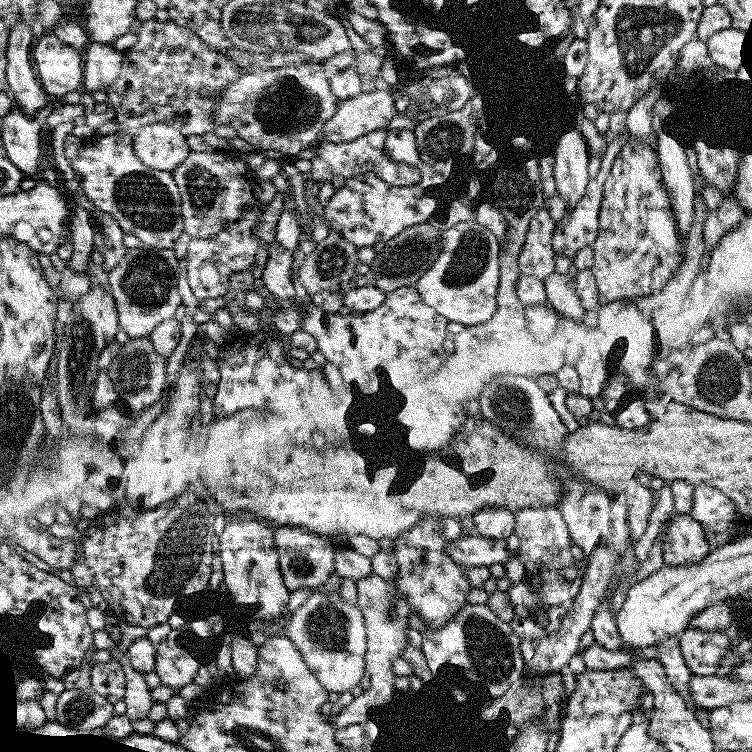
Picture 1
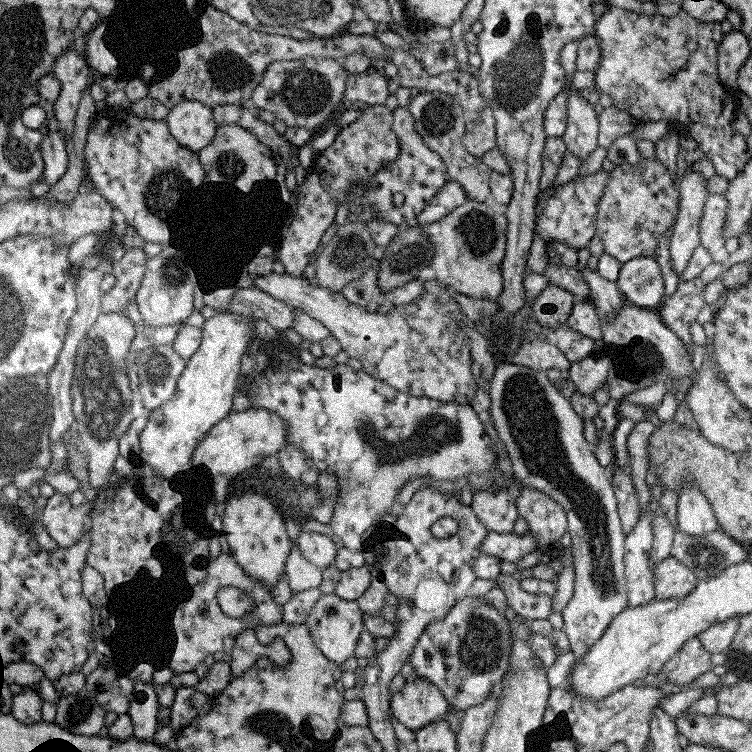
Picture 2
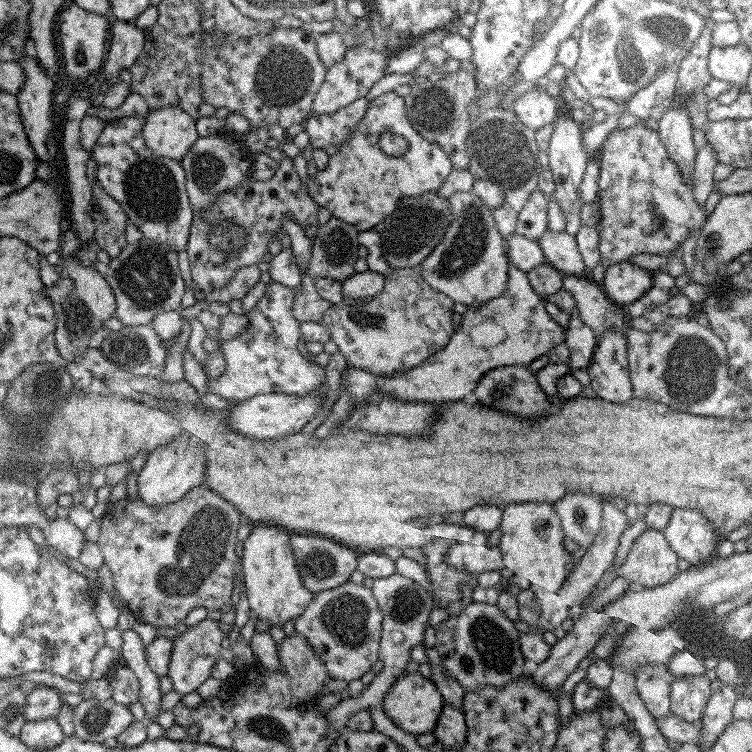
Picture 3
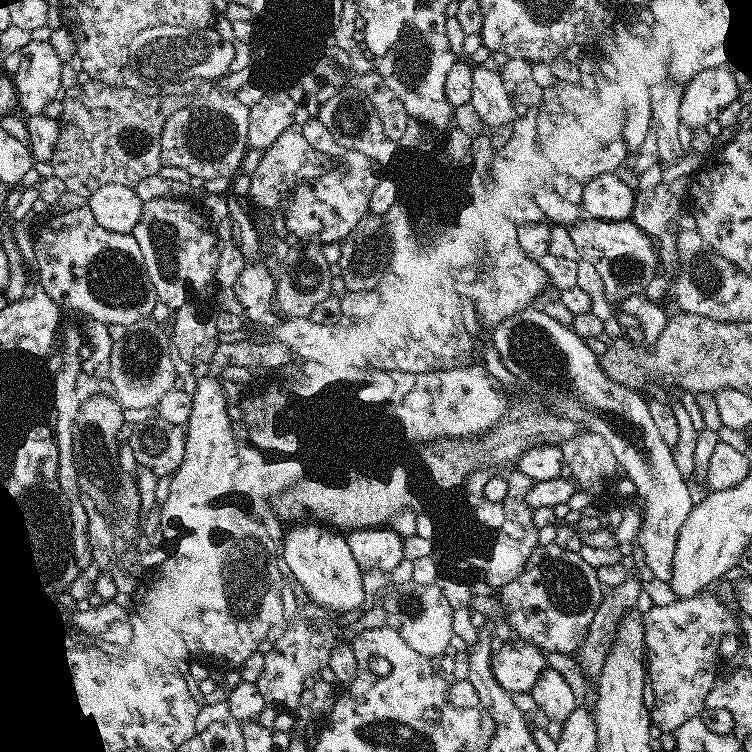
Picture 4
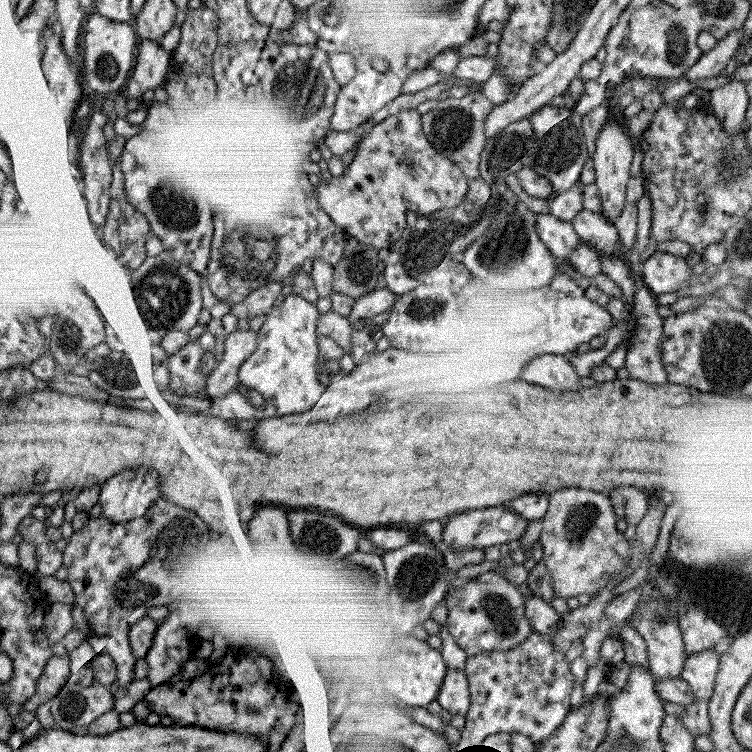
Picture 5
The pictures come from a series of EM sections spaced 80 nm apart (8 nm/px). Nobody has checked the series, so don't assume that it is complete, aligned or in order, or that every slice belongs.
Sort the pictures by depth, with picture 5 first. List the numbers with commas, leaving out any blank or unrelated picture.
5, 3, 1, 4, 2

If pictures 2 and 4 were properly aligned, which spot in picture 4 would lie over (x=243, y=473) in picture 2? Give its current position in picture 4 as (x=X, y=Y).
(x=286, y=499)

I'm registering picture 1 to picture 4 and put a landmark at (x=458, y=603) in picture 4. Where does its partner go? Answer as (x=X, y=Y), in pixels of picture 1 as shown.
(x=375, y=642)

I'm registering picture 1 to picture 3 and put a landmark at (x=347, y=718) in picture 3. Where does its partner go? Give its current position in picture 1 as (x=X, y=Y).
(x=333, y=734)

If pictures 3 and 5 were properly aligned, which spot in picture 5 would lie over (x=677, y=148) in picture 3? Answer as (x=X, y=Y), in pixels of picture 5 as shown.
(x=727, y=131)

